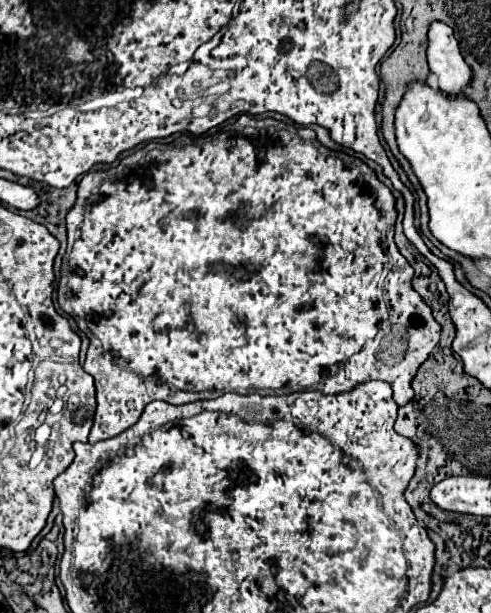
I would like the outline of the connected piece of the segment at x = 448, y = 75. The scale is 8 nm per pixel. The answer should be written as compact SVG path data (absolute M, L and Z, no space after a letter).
M433 20L427 32L427 62L431 72L439 80L439 88L447 94L459 94L469 88L471 70L467 68L459 42L453 36L453 30L441 22Z

